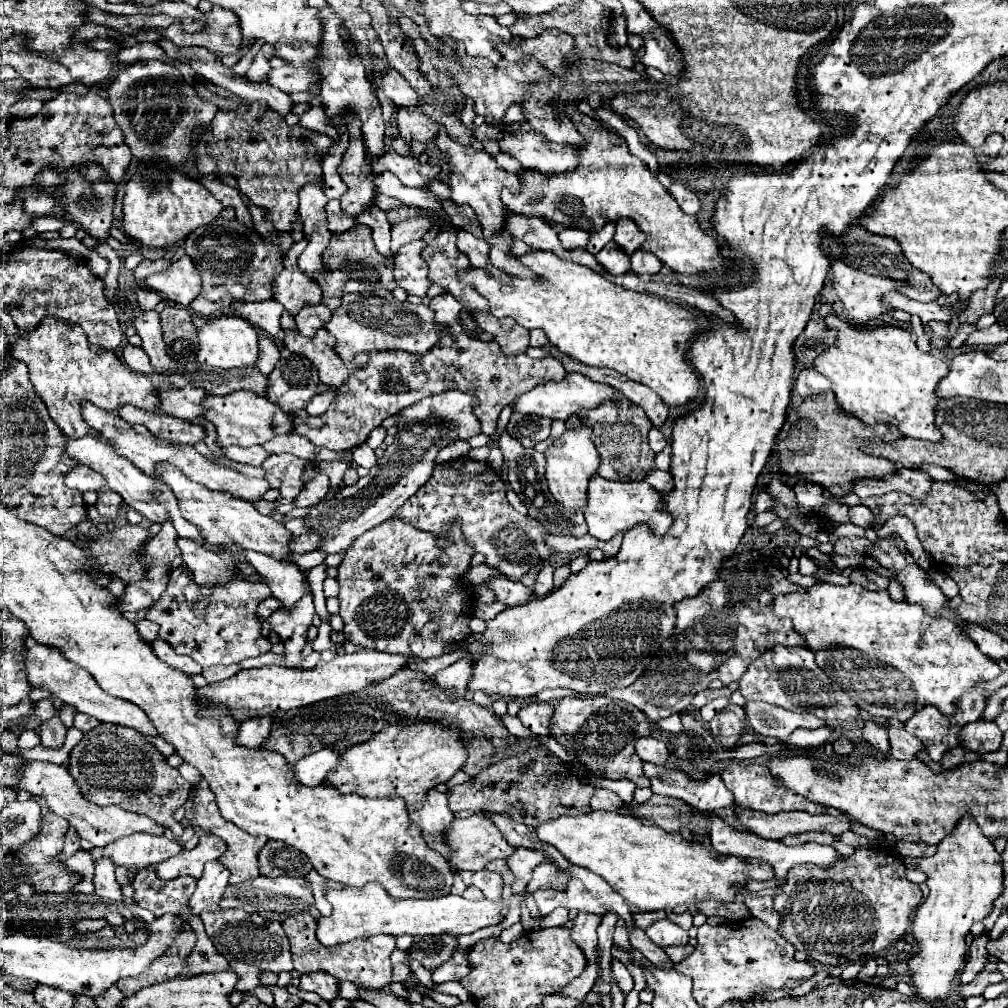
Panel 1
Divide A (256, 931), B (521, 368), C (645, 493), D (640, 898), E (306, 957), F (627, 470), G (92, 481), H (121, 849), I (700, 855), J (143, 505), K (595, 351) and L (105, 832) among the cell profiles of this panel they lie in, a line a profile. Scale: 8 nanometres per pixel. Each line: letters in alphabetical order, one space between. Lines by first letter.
A
B
C
D I
E
F
G
H
J
K
L

